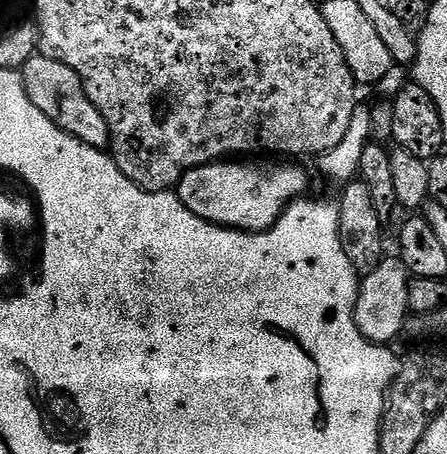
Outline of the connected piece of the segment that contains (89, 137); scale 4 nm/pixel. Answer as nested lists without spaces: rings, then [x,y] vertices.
[[[38,53],[31,57],[31,61],[27,61],[27,65],[21,67],[20,73],[21,83],[27,89],[27,97],[31,97],[39,113],[43,113],[51,122],[59,125],[59,129],[63,129],[68,135],[73,135],[87,145],[102,149],[109,147],[107,121],[103,113],[95,109],[91,97],[87,97],[83,89],[83,81],[77,76],[75,69]]]

